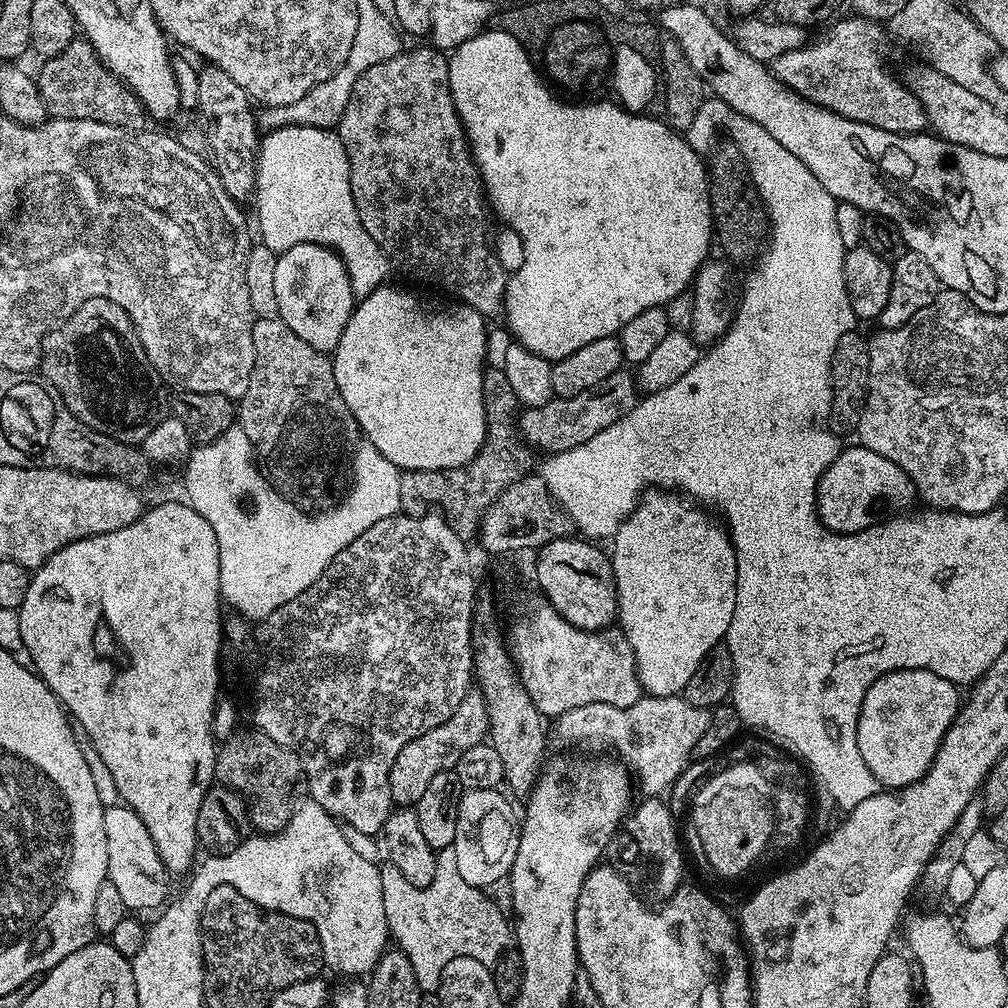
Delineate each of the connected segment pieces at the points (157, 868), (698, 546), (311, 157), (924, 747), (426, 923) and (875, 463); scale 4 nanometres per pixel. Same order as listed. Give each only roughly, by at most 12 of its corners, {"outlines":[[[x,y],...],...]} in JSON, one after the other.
{"outlines":[[[123,802],[104,809],[107,883],[128,908],[159,909],[170,873]],[[672,490],[616,529],[618,624],[650,696],[727,637],[736,551]],[[340,76],[261,107],[259,239],[322,244],[357,297],[389,279],[335,131]],[[921,668],[882,674],[858,714],[877,785],[918,782],[962,692]],[[436,854],[434,882],[392,900],[379,865],[395,947],[421,993],[435,993],[450,958],[489,966],[514,928],[483,888]],[[863,446],[816,484],[829,532],[860,532],[907,513],[912,479]]]}

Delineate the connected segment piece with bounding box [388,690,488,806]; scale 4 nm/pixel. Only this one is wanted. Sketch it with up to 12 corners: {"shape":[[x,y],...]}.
{"shape":[[479,691],[394,758],[388,789],[414,806],[434,774],[455,769],[485,743],[488,707]]}

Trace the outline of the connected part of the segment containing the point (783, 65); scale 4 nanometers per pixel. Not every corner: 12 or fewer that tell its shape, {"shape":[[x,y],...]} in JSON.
{"shape":[[848,14],[771,61],[802,98],[878,130],[923,133],[884,61],[883,27]]}

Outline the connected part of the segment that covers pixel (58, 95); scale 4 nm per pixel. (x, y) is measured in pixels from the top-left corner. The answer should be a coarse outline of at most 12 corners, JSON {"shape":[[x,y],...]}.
{"shape":[[77,38],[43,61],[57,120],[145,127],[144,105]]}

